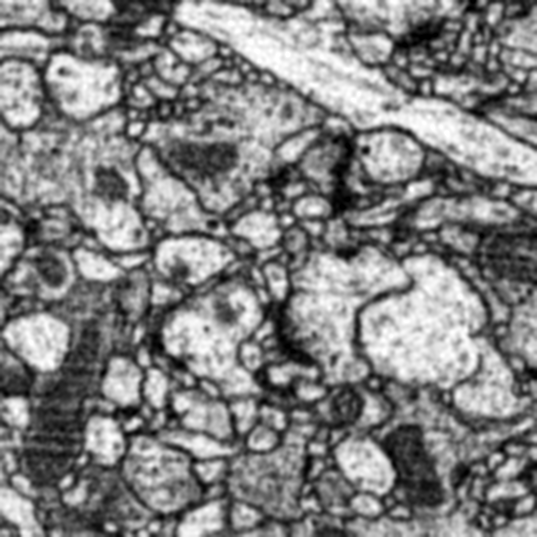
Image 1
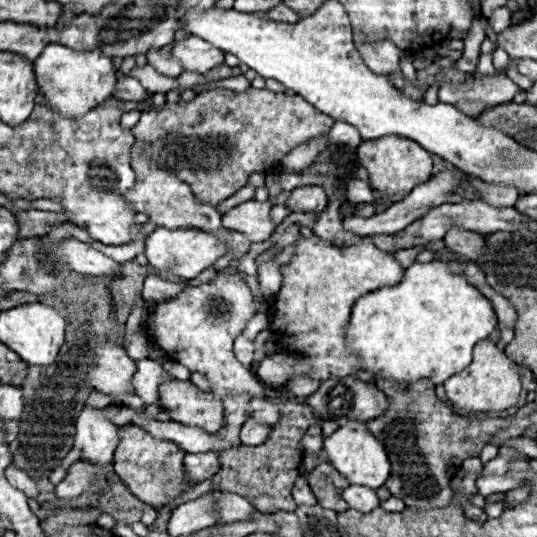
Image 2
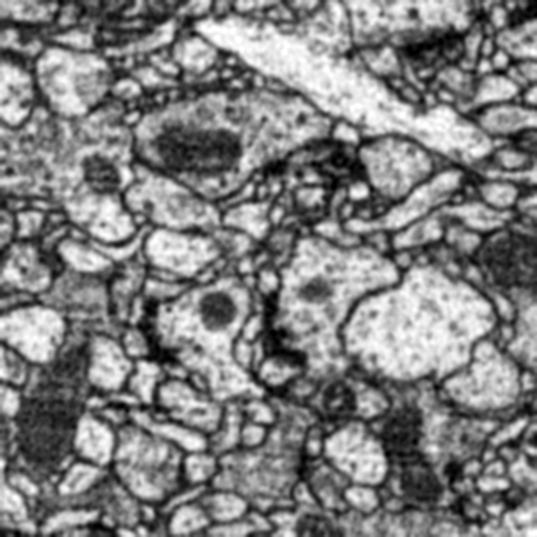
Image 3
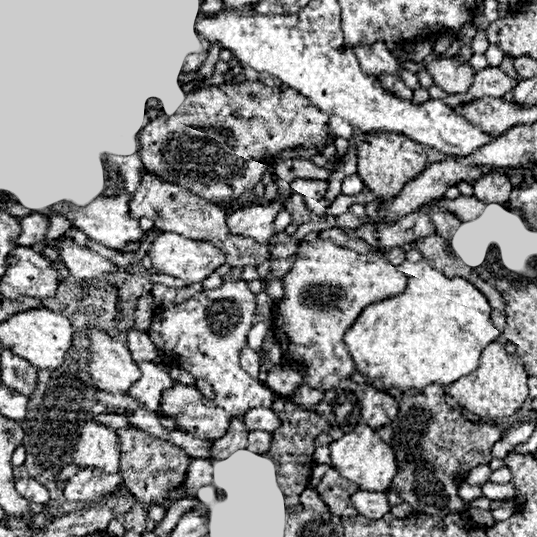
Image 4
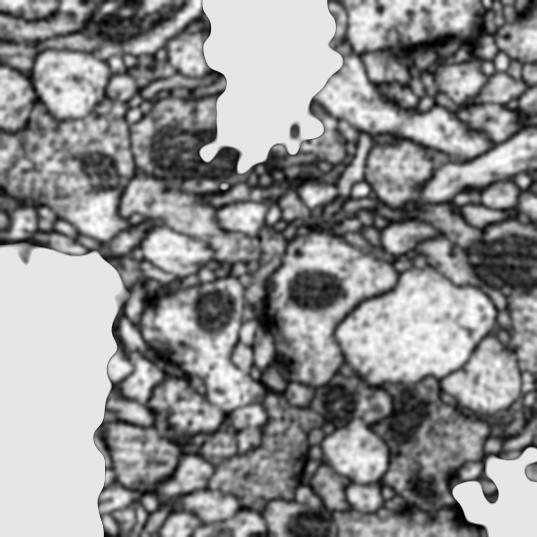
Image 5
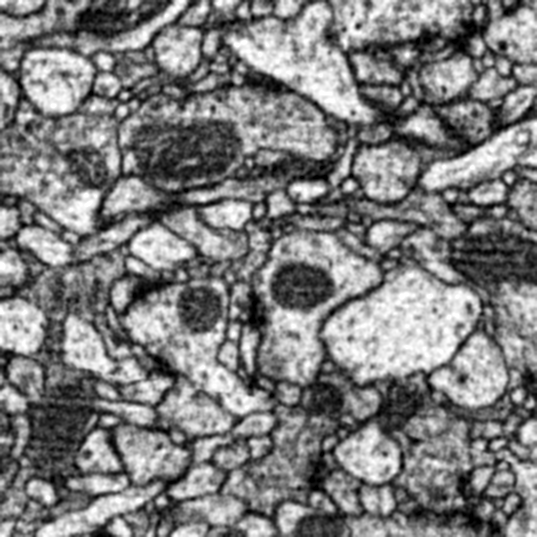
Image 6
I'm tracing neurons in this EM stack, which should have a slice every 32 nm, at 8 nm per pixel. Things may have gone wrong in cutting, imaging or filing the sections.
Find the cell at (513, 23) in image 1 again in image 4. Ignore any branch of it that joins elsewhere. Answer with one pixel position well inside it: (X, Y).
(533, 33)

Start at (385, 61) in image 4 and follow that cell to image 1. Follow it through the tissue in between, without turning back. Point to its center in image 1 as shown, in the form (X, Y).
(376, 48)

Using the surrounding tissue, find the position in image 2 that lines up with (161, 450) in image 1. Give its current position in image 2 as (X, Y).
(154, 443)

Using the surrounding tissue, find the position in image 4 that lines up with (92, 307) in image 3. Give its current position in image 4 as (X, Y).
(99, 312)

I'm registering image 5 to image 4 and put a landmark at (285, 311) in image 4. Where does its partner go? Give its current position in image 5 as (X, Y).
(278, 306)

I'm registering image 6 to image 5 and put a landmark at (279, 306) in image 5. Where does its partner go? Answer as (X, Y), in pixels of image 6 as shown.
(266, 303)

